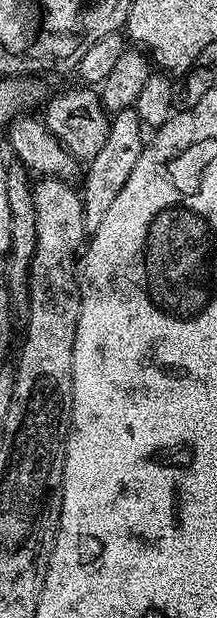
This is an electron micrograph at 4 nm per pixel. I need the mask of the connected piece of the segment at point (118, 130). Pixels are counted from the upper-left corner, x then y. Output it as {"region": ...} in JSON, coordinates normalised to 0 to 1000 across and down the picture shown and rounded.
{"region":[[[627,176],[548,180],[507,189],[493,228],[475,231],[475,239],[456,239],[456,246],[438,246],[429,256],[406,257],[396,269],[410,270],[396,275],[387,270],[382,275],[392,296],[364,301],[396,374],[424,375],[438,369],[456,369],[479,346],[548,319],[567,298],[585,298],[604,277],[622,273],[622,264],[677,235],[673,218],[659,220],[650,215],[659,215],[650,189],[631,186]]]}

